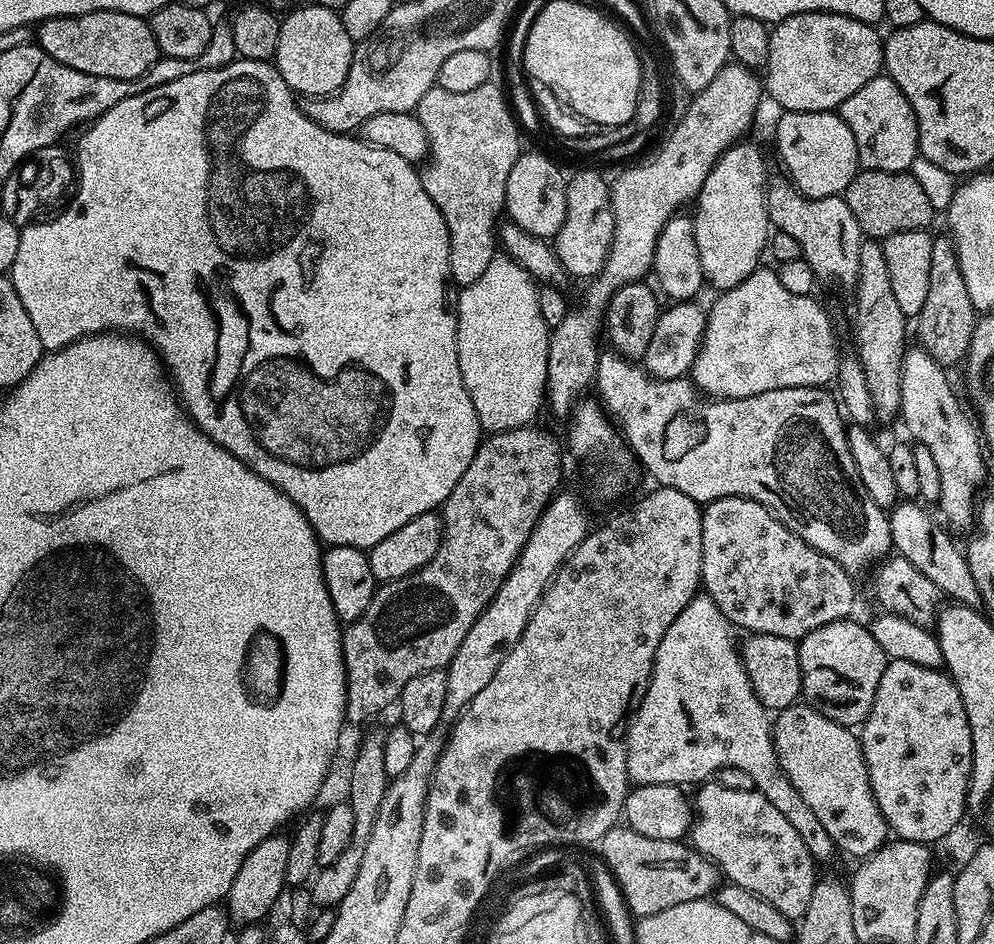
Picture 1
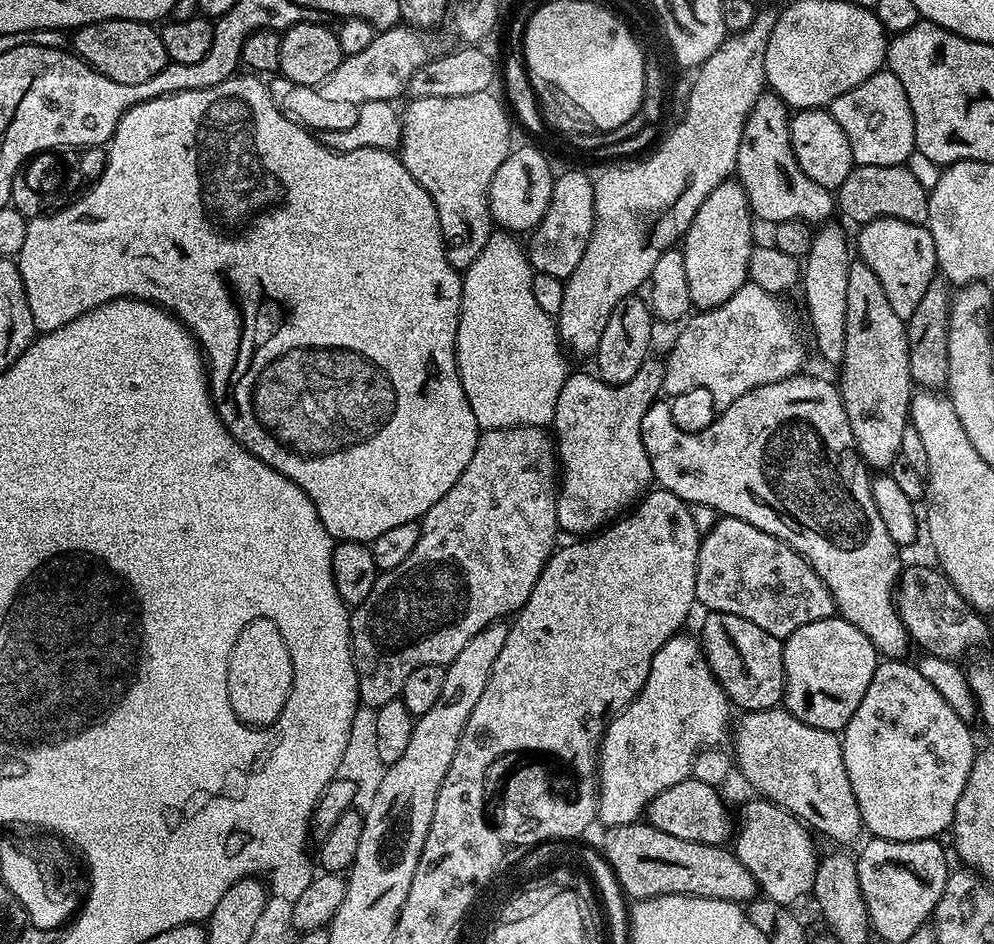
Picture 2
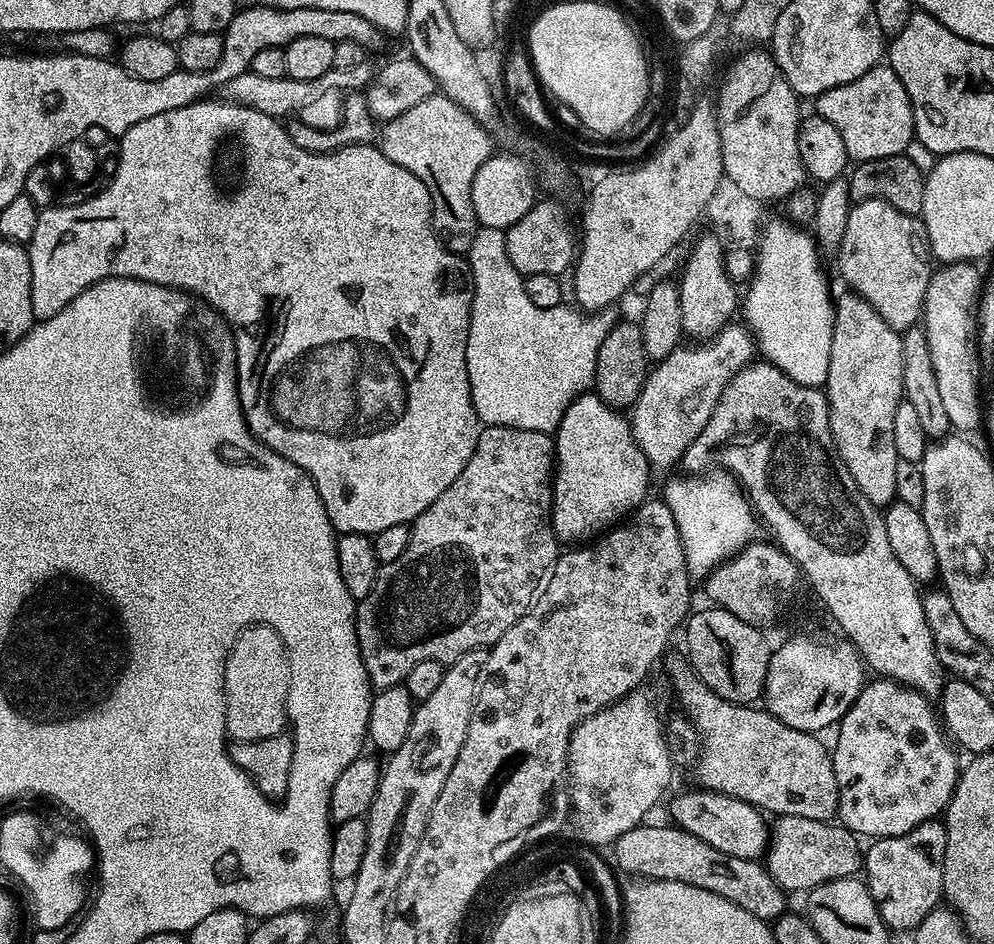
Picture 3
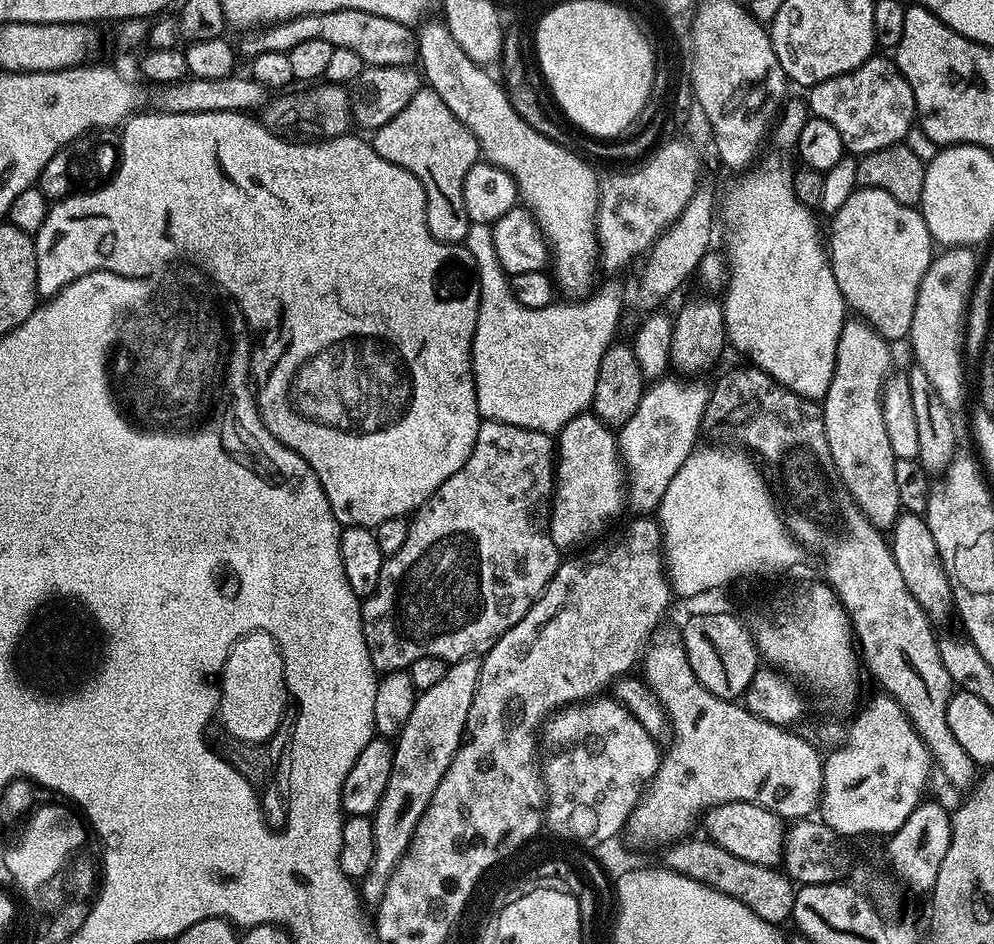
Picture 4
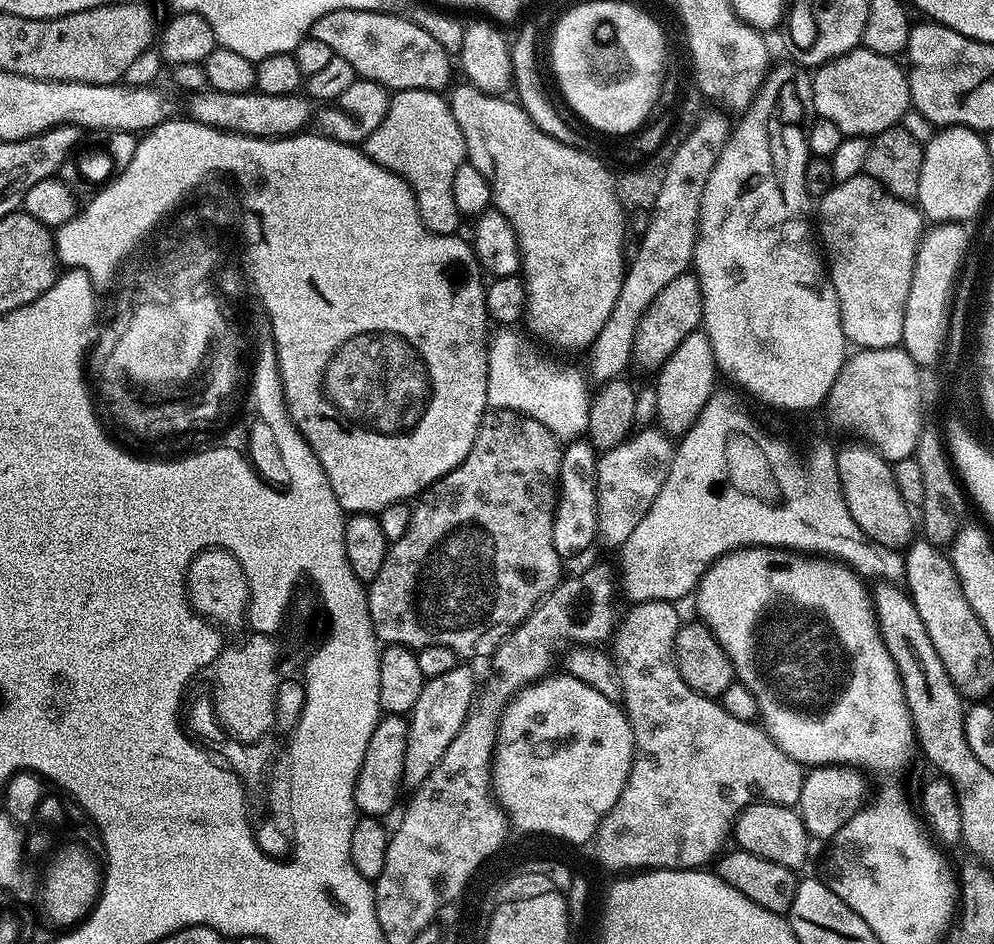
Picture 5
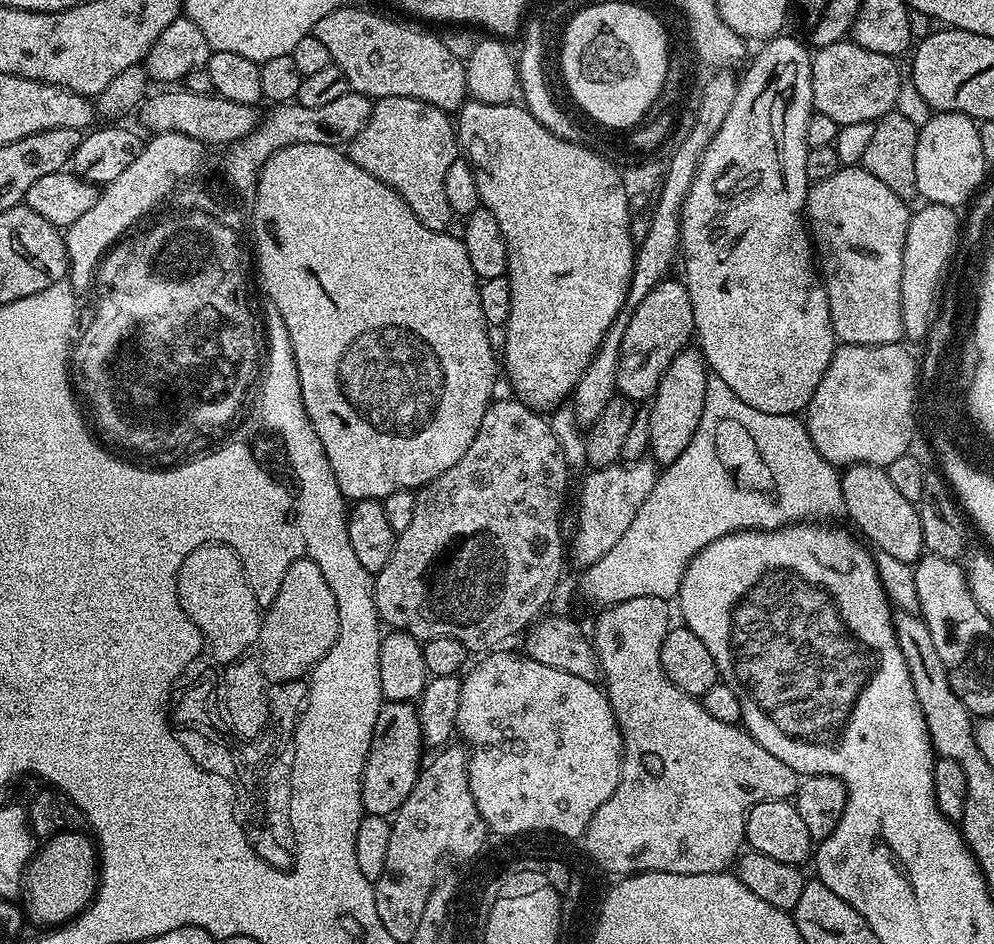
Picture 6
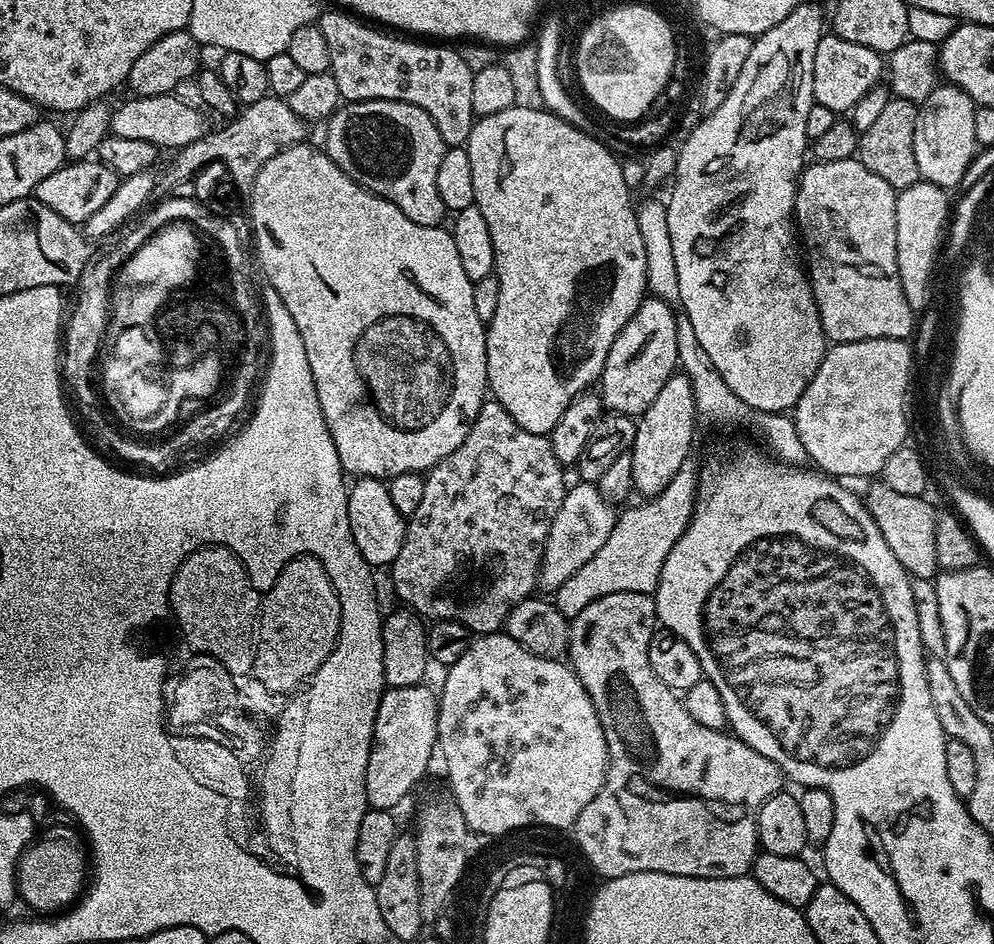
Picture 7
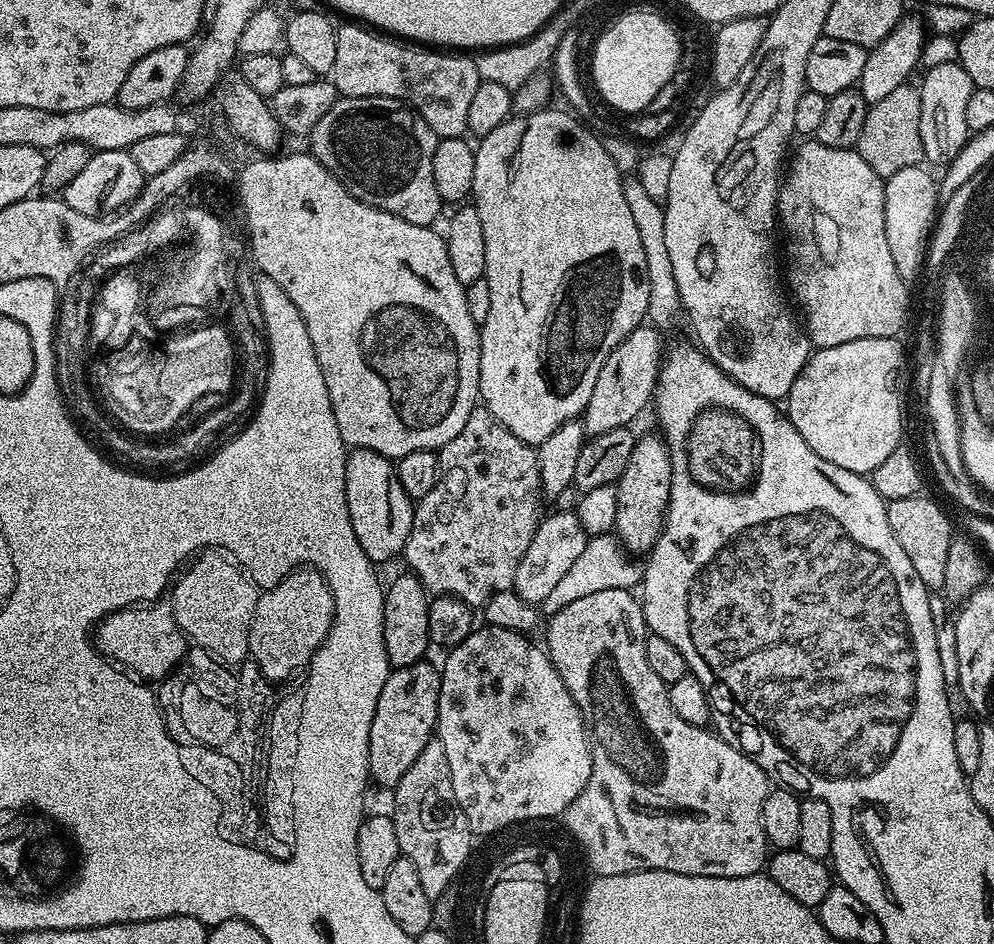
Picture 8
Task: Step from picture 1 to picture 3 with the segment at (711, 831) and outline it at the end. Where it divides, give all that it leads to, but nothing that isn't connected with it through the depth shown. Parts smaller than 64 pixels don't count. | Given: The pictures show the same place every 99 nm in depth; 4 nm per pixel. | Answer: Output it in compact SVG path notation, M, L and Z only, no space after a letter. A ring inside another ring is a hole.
M778 816L770 828L766 867L774 882L778 882L785 893L807 894L813 888L831 880L856 876L864 866L864 852L859 843L861 841L856 833L839 823L797 816Z

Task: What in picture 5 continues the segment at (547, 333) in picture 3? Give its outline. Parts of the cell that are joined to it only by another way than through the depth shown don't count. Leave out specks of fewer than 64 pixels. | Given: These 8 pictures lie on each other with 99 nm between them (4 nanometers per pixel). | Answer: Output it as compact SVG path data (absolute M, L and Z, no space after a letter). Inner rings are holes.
M504 326L488 346L488 403L493 409L521 412L546 426L561 441L571 442L588 430L592 398L590 380L572 364L543 356L515 327Z

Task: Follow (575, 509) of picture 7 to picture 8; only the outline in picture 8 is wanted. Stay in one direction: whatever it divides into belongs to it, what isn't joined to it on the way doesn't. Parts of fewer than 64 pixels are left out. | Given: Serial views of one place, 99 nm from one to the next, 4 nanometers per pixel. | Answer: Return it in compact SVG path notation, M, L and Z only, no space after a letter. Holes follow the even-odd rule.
M575 511L556 512L553 516L545 515L536 527L534 538L530 538L530 546L522 562L518 562L512 588L527 603L543 605L544 599L554 590L554 585L569 572L570 566L582 555L582 550L586 550L589 539L590 536L580 525Z

